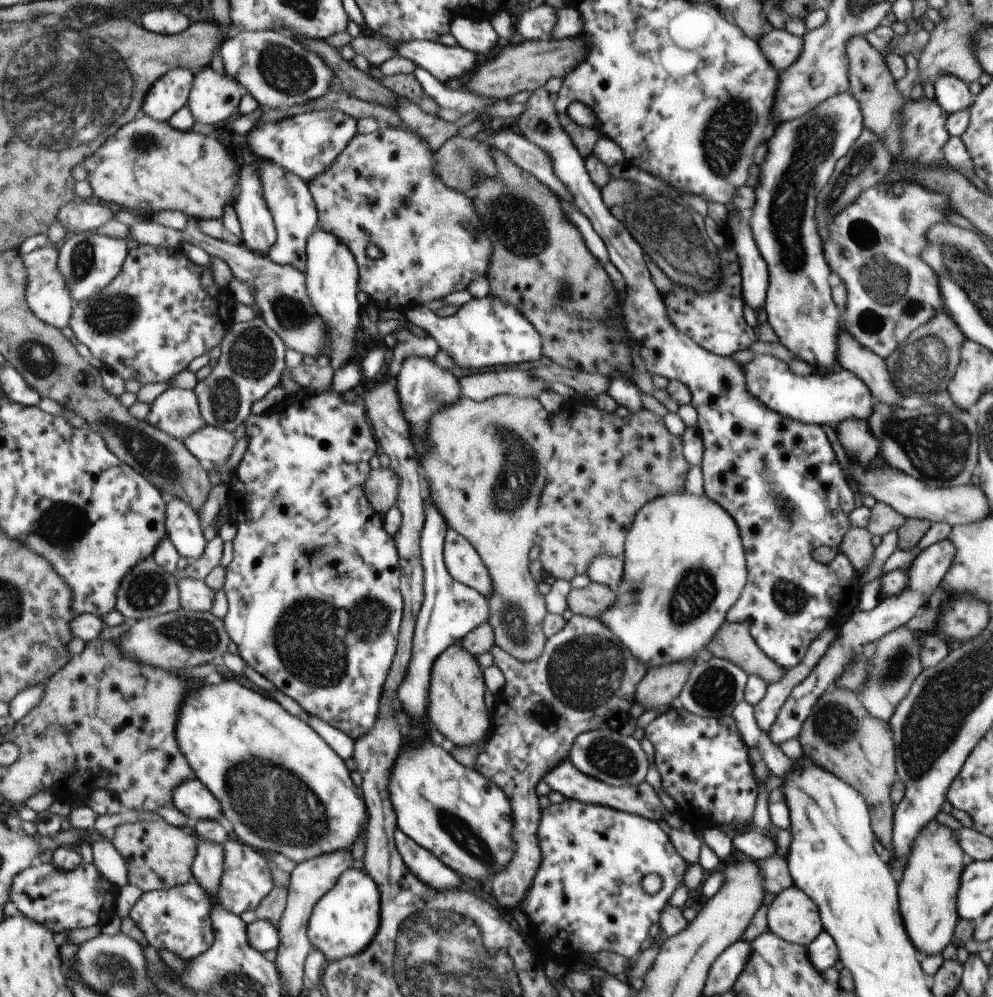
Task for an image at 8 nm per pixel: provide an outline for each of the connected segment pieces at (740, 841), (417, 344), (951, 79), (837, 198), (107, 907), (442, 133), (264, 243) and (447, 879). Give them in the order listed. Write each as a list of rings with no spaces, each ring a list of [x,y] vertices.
[[[743,830],[732,836],[735,853],[750,856],[754,860],[766,860],[778,856],[772,835],[763,830]]]
[[[398,330],[396,332],[396,348],[393,348],[392,360],[387,366],[388,378],[396,378],[400,371],[404,358],[408,356],[420,356],[420,358],[433,358],[440,346],[431,336],[418,336],[411,330]]]
[[[940,76],[934,82],[935,99],[948,114],[969,108],[974,95],[970,93],[967,83],[956,76]]]
[[[865,128],[858,140],[850,146],[850,150],[836,162],[834,166],[834,174],[830,176],[828,184],[816,196],[816,226],[818,226],[818,234],[822,240],[828,240],[828,226],[832,224],[832,220],[836,218],[838,212],[842,212],[846,206],[850,206],[864,190],[885,181],[893,166],[892,156],[886,150],[886,146],[882,144],[882,140],[878,138],[878,134],[870,128]]]
[[[53,861],[48,863],[38,863],[32,868],[28,868],[18,874],[18,878],[14,881],[13,886],[13,902],[17,908],[26,916],[30,916],[48,926],[50,930],[54,931],[54,934],[62,938],[72,931],[78,931],[81,929],[87,929],[94,926],[105,926],[110,924],[117,916],[116,902],[118,900],[118,894],[120,888],[112,884],[100,870],[98,865],[93,863],[84,863],[80,868],[76,870],[64,870],[64,868],[58,868]]]
[[[396,98],[396,110],[405,127],[428,142],[430,150],[437,153],[452,136],[460,132],[458,124],[450,123],[436,115],[426,114],[407,98]]]
[[[256,163],[245,164],[240,172],[240,190],[234,206],[241,222],[243,243],[254,252],[268,255],[276,246],[279,232]]]
[[[400,829],[394,832],[394,840],[405,863],[413,872],[418,872],[418,876],[422,876],[422,880],[426,880],[425,883],[429,884],[430,888],[448,892],[448,890],[460,888],[464,884],[456,872],[452,872],[448,866],[444,866],[434,854],[430,854],[429,850],[420,848]]]

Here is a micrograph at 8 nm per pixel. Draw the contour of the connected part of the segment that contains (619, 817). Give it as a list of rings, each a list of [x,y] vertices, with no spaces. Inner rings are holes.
[[[565,799],[541,810],[542,828],[538,828],[538,844],[541,846],[542,872],[538,872],[526,900],[522,900],[522,913],[528,918],[533,932],[531,946],[542,965],[550,961],[571,965],[582,954],[598,954],[611,950],[622,956],[634,958],[648,938],[650,926],[658,922],[670,896],[684,880],[690,865],[677,851],[673,841],[657,822],[641,816],[614,810],[600,804],[584,804]],[[646,874],[658,874],[662,888],[656,894],[648,894],[642,888]]]

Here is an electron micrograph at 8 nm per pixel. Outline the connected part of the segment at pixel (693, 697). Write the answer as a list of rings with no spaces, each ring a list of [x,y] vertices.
[[[712,657],[708,661],[698,660],[694,664],[690,678],[685,684],[676,704],[689,709],[690,712],[706,718],[730,716],[732,710],[745,700],[747,674],[728,659]]]

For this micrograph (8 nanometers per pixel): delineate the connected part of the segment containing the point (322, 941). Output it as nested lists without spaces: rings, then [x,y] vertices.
[[[350,868],[342,875],[340,883],[336,888],[333,888],[318,906],[314,909],[314,914],[311,918],[309,935],[312,944],[316,949],[322,950],[328,958],[328,962],[338,962],[345,958],[352,958],[358,956],[360,952],[364,952],[368,948],[368,944],[374,940],[378,928],[380,928],[380,891],[373,877],[369,873],[364,874],[362,870]]]

